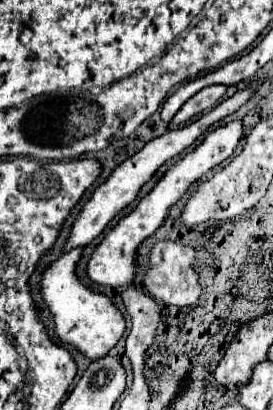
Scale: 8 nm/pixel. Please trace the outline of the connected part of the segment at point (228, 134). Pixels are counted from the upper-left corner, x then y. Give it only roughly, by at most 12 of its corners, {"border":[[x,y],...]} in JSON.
{"border":[[241,121],[207,137],[155,183],[87,263],[103,287],[133,283],[135,251],[171,205],[233,155]]}

